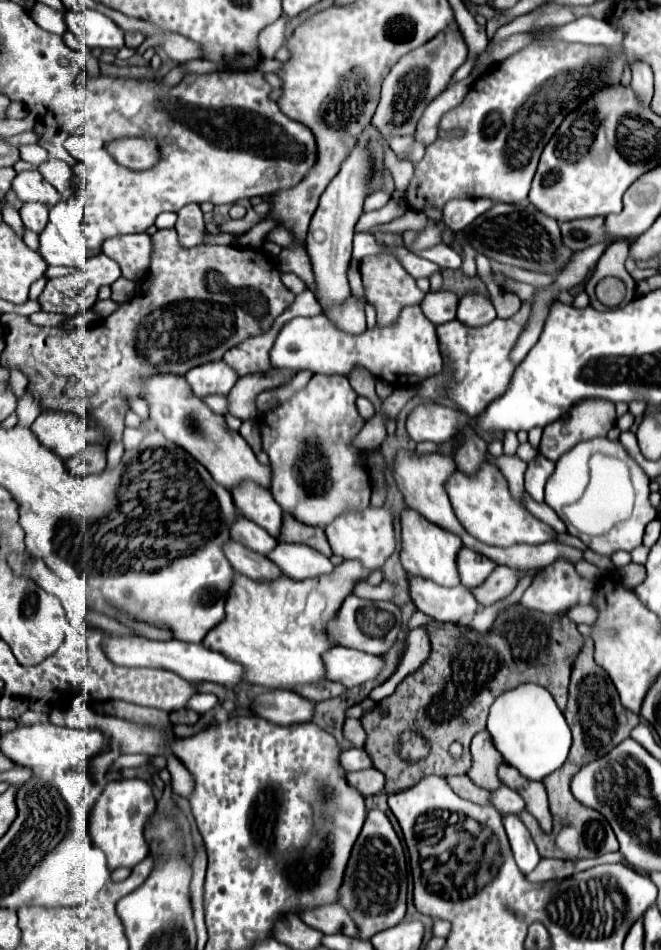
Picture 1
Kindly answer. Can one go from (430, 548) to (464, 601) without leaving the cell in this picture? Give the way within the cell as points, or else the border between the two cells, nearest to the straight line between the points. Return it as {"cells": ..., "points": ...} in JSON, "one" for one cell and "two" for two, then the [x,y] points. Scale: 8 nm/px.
{"cells":"two","points":[[407,573],[427,578],[445,587],[459,586],[461,583]]}

